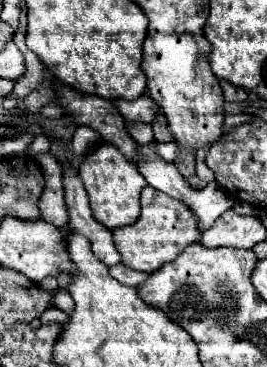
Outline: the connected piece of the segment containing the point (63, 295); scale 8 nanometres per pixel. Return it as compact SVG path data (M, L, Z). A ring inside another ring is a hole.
M59 290L59 292L55 294L55 306L57 306L59 310L63 310L65 314L71 314L73 308L75 308L73 298L71 298L67 292L63 292L63 290Z

